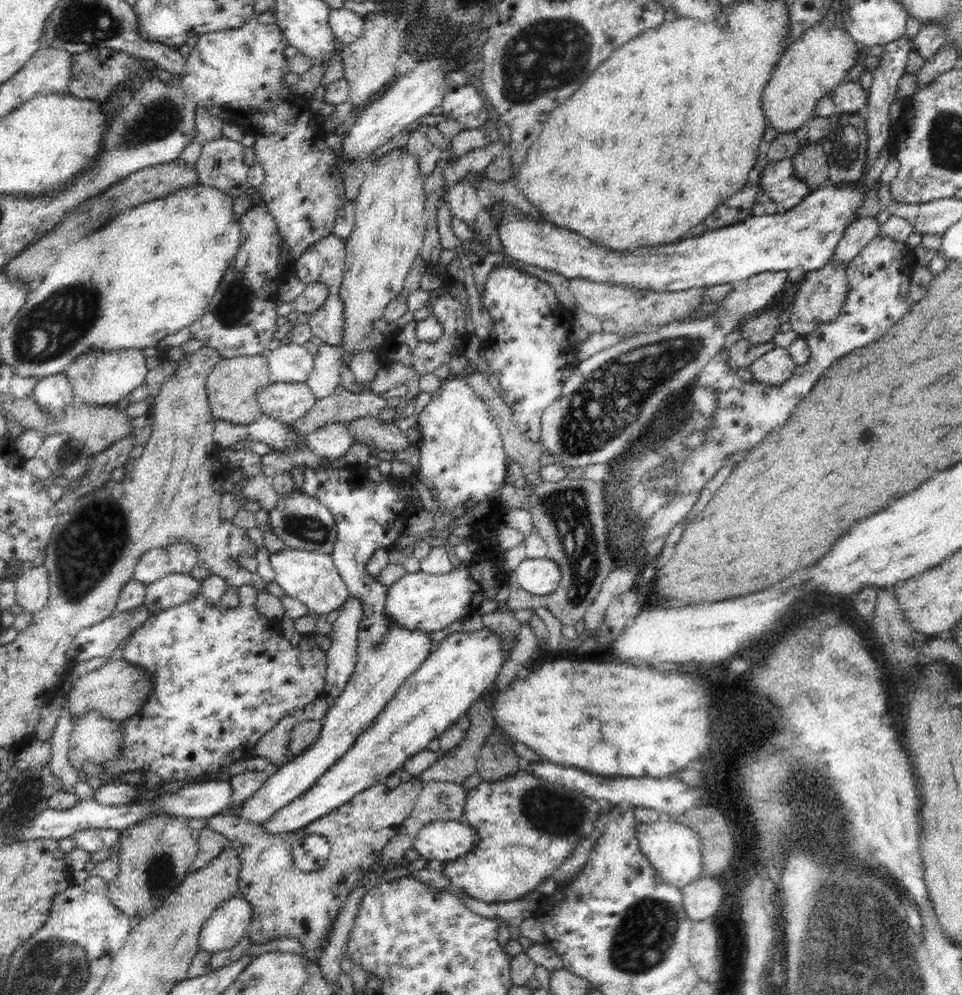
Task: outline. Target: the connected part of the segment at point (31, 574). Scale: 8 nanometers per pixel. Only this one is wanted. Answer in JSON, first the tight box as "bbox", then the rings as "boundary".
{"bbox":[15,564,49,615],"boundary":[[[43,564],[21,571],[15,585],[16,611],[35,615],[42,610],[49,597],[49,574]]]}

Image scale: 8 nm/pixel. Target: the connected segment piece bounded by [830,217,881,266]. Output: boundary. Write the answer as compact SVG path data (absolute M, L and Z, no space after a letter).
M860 218L848 226L844 238L836 246L830 262L848 264L881 232L881 225L873 218Z

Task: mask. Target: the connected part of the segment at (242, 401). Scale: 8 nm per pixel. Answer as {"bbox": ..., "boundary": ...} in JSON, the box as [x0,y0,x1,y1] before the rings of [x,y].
{"bbox":[206,355,270,424],"boundary":[[[261,355],[222,358],[208,375],[206,388],[209,407],[215,419],[238,424],[250,424],[262,414],[257,394],[270,384],[267,358]]]}

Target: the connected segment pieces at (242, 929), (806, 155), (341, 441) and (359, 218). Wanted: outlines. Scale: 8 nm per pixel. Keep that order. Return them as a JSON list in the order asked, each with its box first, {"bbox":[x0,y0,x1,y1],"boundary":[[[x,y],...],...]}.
[{"bbox":[198,895,254,954],"boundary":[[[237,895],[218,906],[200,930],[198,950],[210,954],[232,948],[242,938],[254,918],[254,907],[246,897]]]},{"bbox":[791,142,830,193],"boundary":[[[821,142],[809,143],[808,146],[801,148],[798,154],[791,159],[794,164],[796,178],[808,185],[810,193],[828,183],[830,164],[828,164]]]},{"bbox":[305,422,353,465],"boundary":[[[347,422],[326,424],[317,428],[305,438],[305,445],[312,450],[316,457],[330,460],[333,465],[339,463],[353,444]]]},{"bbox":[339,147,427,368],"boundary":[[[407,147],[390,150],[378,160],[368,161],[364,165],[365,178],[355,200],[355,226],[346,242],[345,269],[340,287],[340,296],[344,303],[344,326],[339,346],[342,349],[341,362],[348,368],[352,356],[362,350],[369,350],[377,355],[377,348],[362,343],[374,330],[374,320],[383,318],[383,311],[392,300],[402,292],[404,280],[419,250],[422,248],[427,232],[426,202],[423,183],[426,177],[420,175],[420,167],[415,156]]]}]

